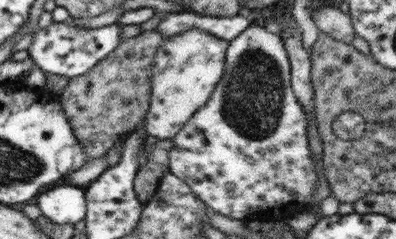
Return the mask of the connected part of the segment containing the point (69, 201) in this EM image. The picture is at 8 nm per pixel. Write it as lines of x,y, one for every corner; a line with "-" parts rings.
63,185
55,189
41,193
37,205
41,213
51,219
53,223
79,223
81,219
86,219
86,199
82,187
73,185

